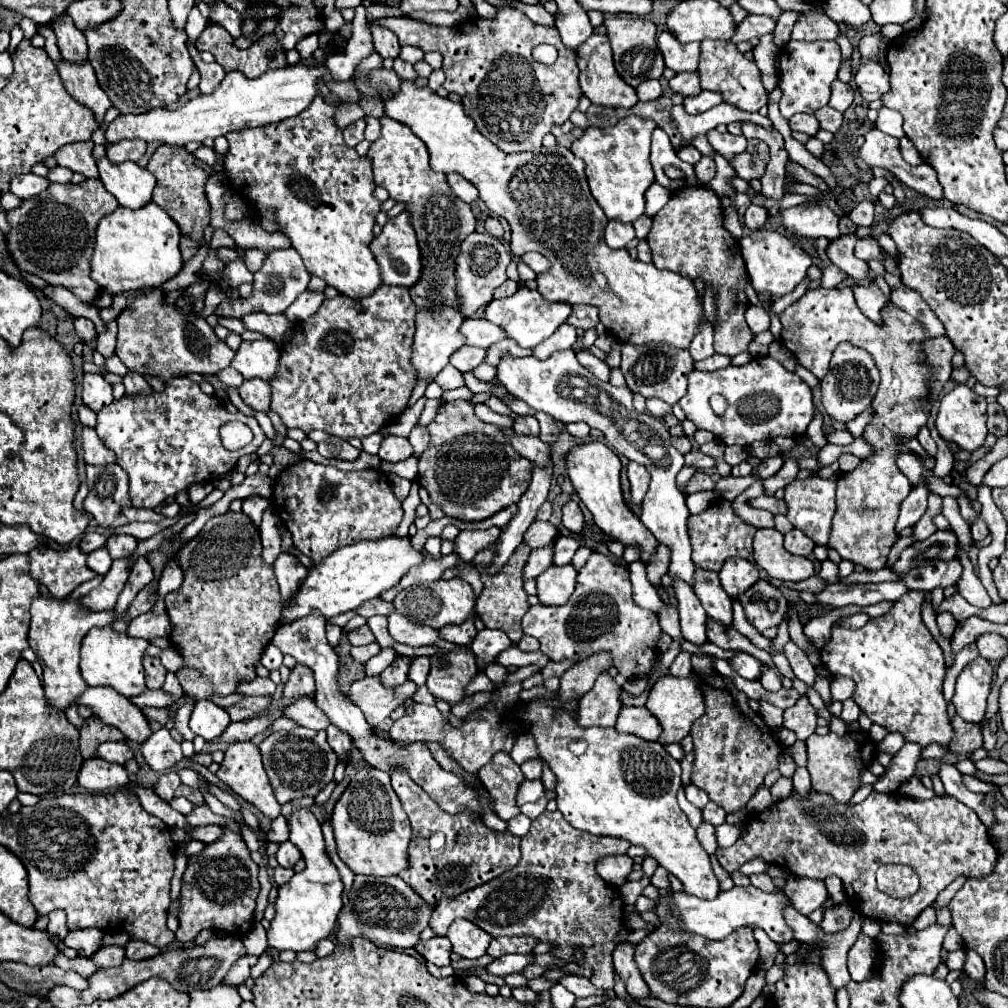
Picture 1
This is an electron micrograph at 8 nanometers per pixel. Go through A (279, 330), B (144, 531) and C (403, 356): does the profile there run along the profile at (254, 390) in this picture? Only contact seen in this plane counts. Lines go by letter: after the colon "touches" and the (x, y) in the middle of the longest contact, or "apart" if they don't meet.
A: apart
B: apart
C: touches (270, 394)

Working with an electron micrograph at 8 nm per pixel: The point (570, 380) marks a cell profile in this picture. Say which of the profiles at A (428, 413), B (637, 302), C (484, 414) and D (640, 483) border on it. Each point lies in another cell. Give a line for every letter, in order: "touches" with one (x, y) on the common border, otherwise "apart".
A: apart
B: apart
C: apart
D: touches (648, 477)

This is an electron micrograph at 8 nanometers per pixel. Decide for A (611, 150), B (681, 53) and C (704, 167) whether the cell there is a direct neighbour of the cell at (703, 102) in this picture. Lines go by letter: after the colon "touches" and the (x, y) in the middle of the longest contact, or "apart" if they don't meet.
A: apart
B: apart
C: apart

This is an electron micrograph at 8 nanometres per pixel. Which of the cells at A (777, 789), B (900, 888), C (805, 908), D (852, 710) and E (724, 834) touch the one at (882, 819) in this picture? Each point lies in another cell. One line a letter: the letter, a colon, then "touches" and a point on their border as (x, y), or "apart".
A: touches (782, 799)
B: touches (897, 864)
C: touches (806, 878)
D: apart
E: touches (730, 845)

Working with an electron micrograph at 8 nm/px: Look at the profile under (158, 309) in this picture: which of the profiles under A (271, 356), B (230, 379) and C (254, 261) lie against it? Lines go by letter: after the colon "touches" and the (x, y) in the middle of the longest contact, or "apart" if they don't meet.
A: touches (232, 358)
B: touches (222, 369)
C: apart

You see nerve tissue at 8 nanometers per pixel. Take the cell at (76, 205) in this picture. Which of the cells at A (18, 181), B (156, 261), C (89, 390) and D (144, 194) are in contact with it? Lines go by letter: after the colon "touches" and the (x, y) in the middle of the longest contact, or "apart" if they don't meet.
A: touches (35, 195)
B: touches (93, 249)
C: apart
D: touches (108, 191)

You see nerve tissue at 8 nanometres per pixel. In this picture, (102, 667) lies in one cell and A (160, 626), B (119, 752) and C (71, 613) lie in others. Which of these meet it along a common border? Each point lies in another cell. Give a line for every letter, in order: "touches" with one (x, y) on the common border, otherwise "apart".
A: touches (136, 637)
B: apart
C: touches (80, 649)

